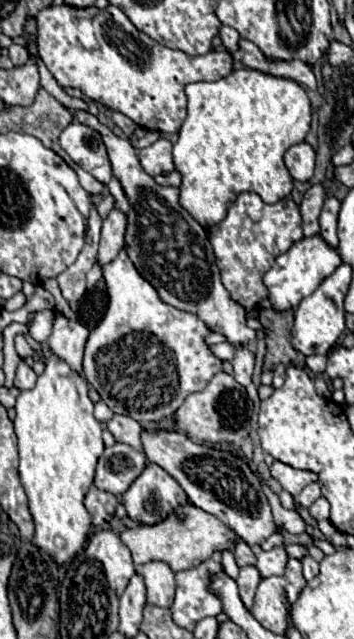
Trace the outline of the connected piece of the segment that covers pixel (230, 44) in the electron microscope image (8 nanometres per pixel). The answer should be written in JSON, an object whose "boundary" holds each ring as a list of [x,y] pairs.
{"boundary":[[[223,25],[219,37],[221,37],[221,41],[223,41],[223,45],[225,45],[225,49],[227,49],[229,53],[235,53],[235,51],[239,49],[239,33],[237,33],[233,27]]]}

